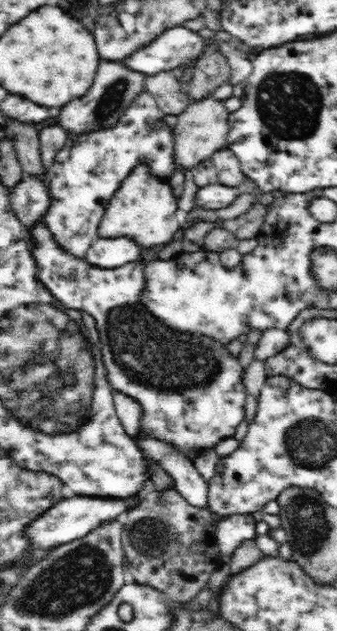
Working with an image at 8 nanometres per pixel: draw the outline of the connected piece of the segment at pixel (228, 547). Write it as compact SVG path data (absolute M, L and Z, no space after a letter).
M228 515L221 517L216 525L216 544L222 563L229 564L233 551L245 540L254 540L258 535L252 515Z

